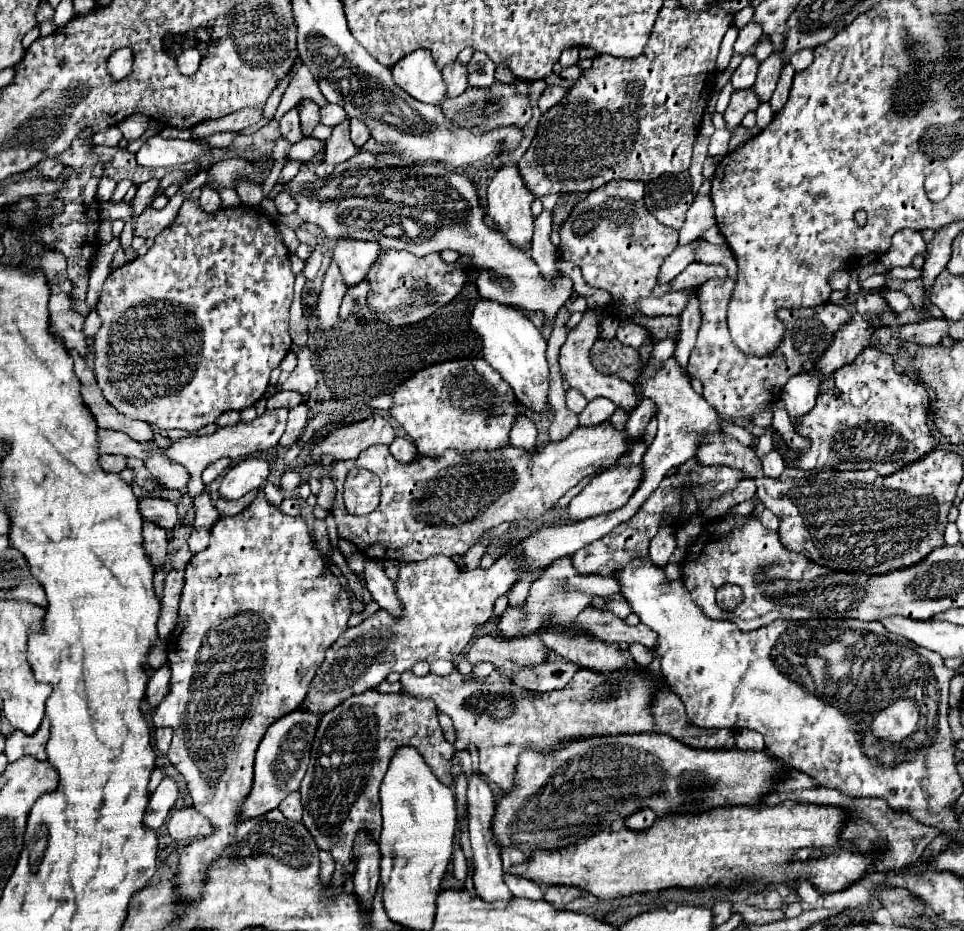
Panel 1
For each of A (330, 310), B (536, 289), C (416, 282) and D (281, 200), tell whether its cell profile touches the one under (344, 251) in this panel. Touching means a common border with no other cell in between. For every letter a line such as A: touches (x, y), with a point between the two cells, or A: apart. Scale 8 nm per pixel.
A: touches (340, 274)
B: touches (360, 240)
C: touches (373, 264)
D: apart

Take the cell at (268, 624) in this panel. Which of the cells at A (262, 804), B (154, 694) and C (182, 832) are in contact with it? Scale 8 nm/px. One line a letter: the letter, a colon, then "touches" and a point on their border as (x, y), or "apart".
A: touches (254, 758)
B: touches (169, 685)
C: touches (204, 818)

